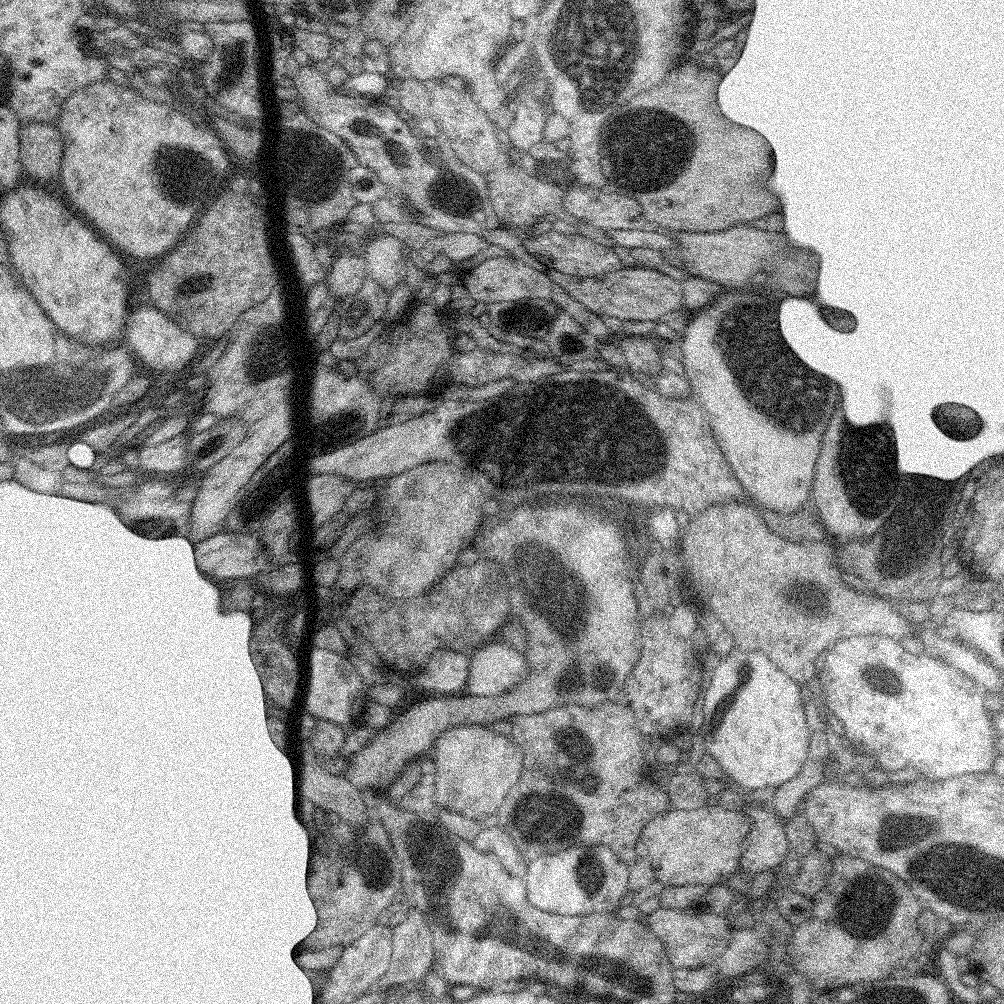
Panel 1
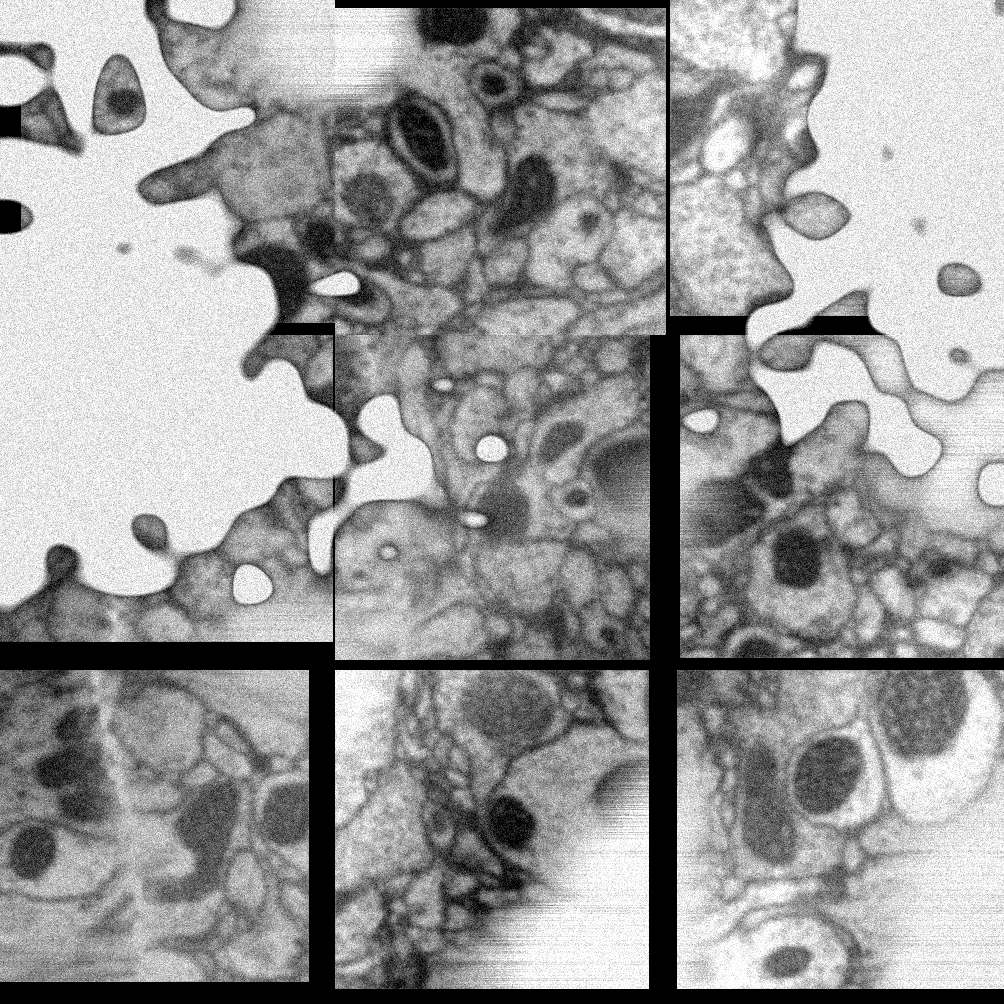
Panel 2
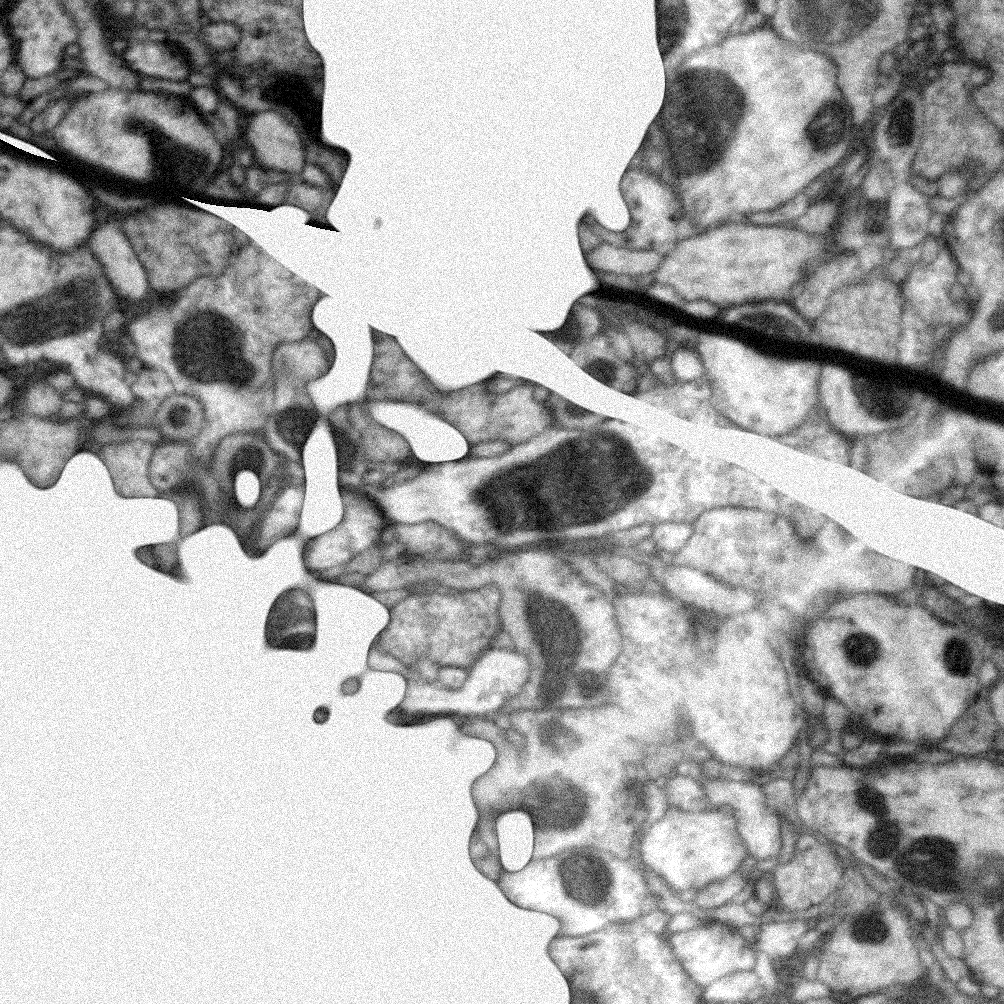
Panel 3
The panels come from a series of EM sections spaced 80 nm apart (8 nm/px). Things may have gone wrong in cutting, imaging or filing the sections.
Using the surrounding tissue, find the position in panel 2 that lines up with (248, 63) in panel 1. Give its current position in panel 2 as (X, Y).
(749, 42)

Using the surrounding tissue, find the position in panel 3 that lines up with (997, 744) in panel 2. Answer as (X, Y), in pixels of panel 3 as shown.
(704, 377)

